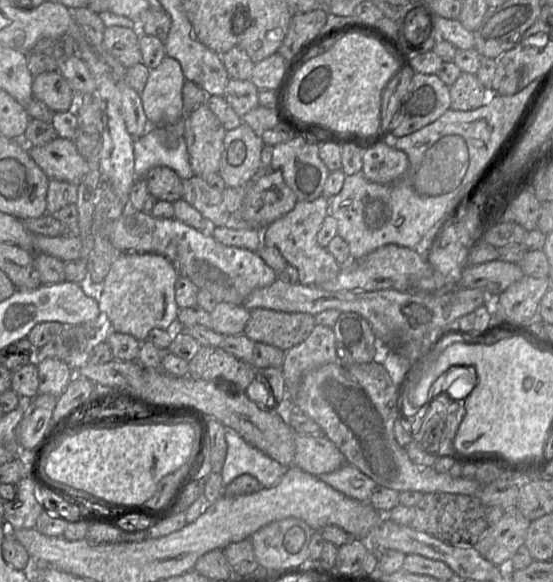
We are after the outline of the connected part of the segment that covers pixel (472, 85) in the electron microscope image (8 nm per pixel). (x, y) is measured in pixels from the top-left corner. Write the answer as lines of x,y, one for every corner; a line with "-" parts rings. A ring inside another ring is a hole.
462,72
449,87
452,110
470,111
482,106
489,95
489,90
475,74

